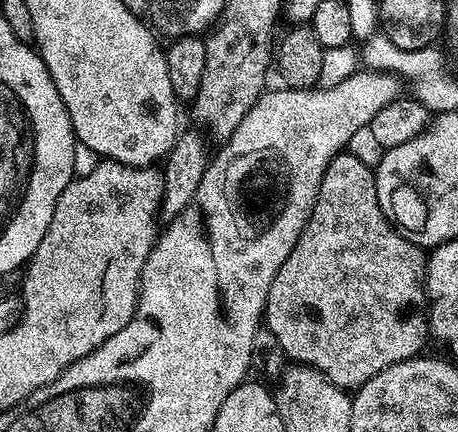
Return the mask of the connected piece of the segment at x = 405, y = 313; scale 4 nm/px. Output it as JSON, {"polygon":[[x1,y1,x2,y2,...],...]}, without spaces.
{"polygon":[[345,150,340,153,340,155,335,156,334,159,330,162,330,166,326,170,326,174,322,178,322,186,318,190,318,198,316,199,316,205,314,206,314,210,310,214,310,218,306,222,306,226,302,230,302,234,298,238,298,242,294,246,294,250,290,250,290,258,286,258,286,262,282,262,282,266,278,270,278,274,274,274,274,278,272,279,272,285,268,287,268,295,264,302,264,320,266,321,266,326,271,332,274,334,274,338,278,338,278,346,282,346,282,350,284,351,285,357,289,361,295,362,297,364,305,364,307,368,313,368,314,370,318,370,326,377,330,382,334,382,339,386,339,388,345,390,355,390,360,388,366,383,370,378,374,378,374,374,378,374,382,370,386,370,390,366,394,366,398,362,402,362,403,360,411,360,423,353,425,351,424,343,427,340,430,340,430,333,428,331,428,313,426,311,426,252,425,249,420,248,414,242,410,242,406,237,402,235,402,233,396,231,393,228,390,221,384,217,384,211,382,210,382,206,378,202,378,190,376,189,376,173,373,171,371,167,367,164,363,164,362,162,358,162,358,158,354,158,352,153]]}

